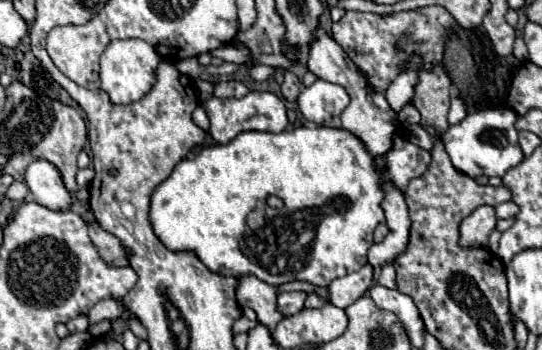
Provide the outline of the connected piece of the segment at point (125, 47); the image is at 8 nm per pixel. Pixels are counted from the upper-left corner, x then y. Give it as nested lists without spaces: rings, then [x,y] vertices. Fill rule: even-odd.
[[[139,38],[109,42],[105,52],[101,54],[101,88],[109,94],[111,102],[141,100],[155,84],[155,70],[159,60],[161,58],[159,54],[155,54],[155,48],[147,46],[147,42]]]

